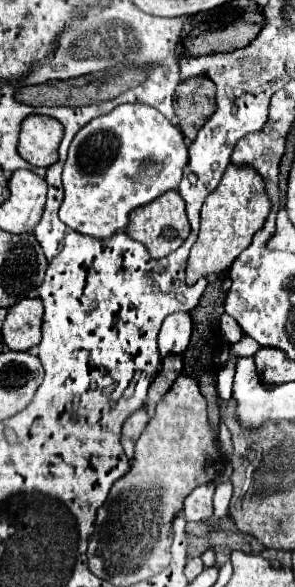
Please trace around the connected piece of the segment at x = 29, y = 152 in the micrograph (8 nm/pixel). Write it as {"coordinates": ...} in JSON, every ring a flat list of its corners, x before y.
{"coordinates":[[29,116,21,124,19,154,33,166,51,166,59,160,63,124,51,116]]}

